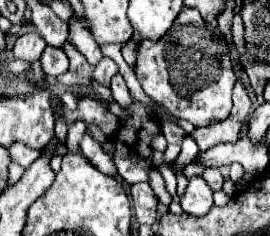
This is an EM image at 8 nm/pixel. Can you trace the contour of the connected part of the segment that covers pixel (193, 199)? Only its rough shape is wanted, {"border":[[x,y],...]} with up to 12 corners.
{"border":[[193,177],[181,197],[185,213],[203,217],[213,207],[213,191]]}

